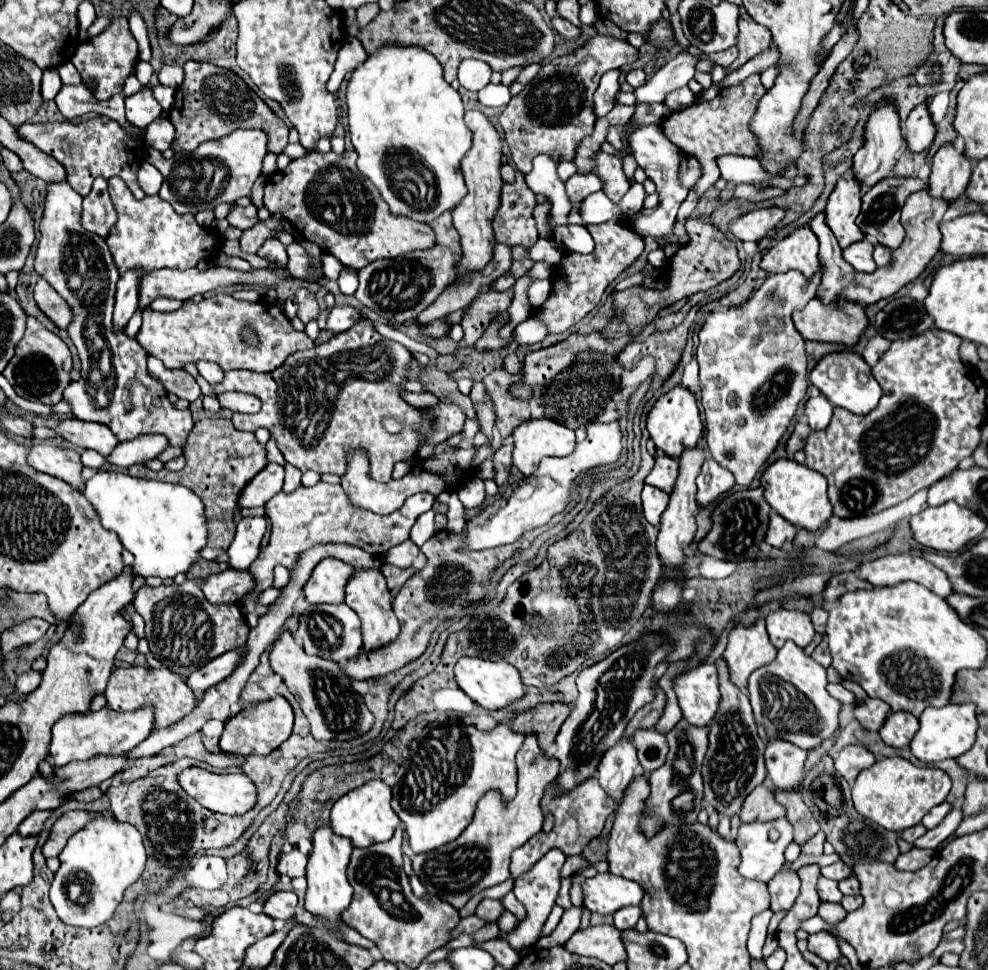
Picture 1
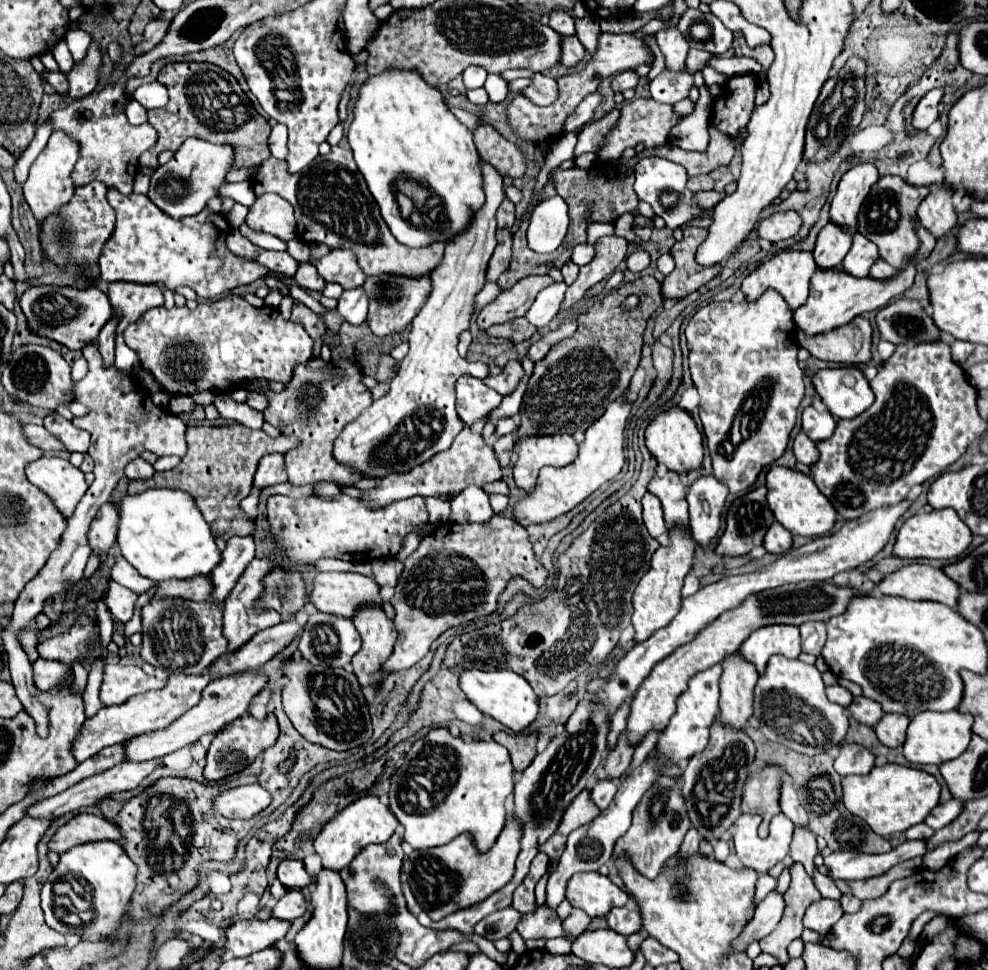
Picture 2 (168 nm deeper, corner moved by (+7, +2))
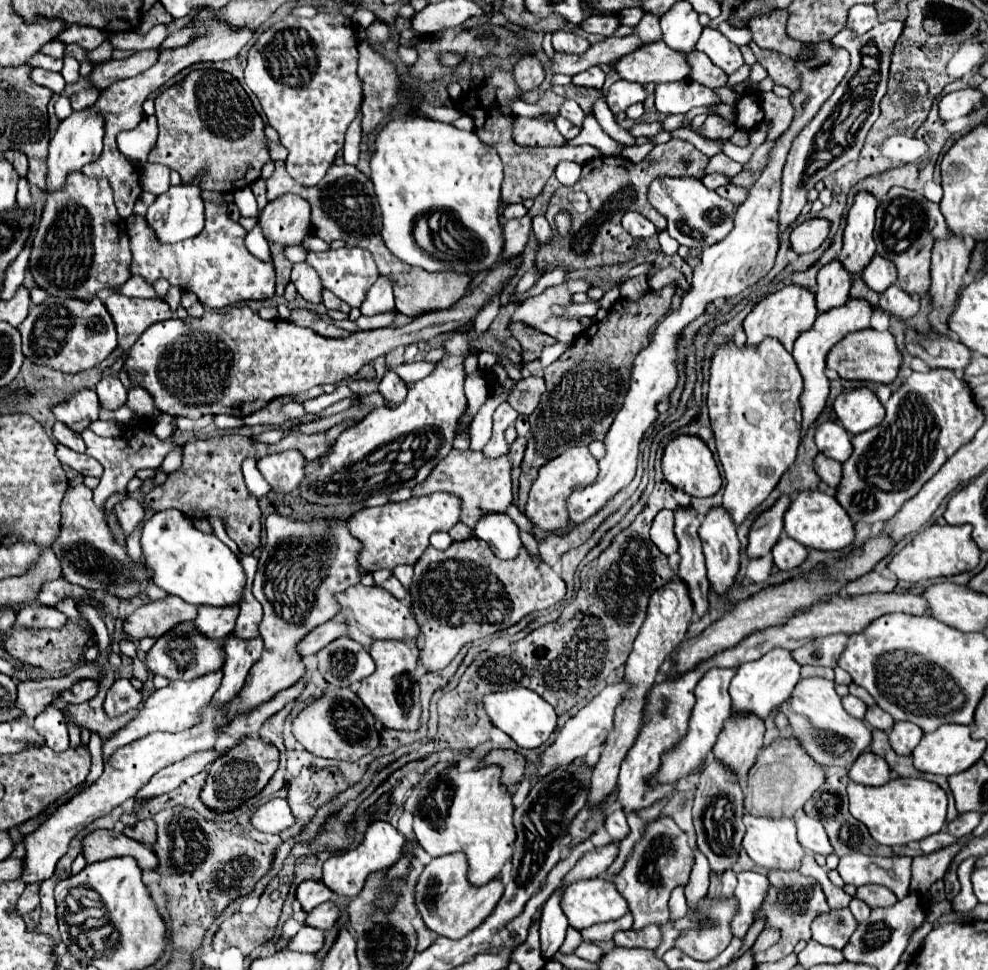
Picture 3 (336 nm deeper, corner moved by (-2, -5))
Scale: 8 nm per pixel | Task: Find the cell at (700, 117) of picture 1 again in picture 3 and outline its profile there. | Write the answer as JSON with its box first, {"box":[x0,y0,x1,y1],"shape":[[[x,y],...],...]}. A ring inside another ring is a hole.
{"box":[735,93,763,131],"shape":[[[755,93],[741,95],[735,109],[737,109],[735,125],[741,131],[751,131],[755,125],[759,125],[763,121],[763,111],[759,107],[759,97]]]}

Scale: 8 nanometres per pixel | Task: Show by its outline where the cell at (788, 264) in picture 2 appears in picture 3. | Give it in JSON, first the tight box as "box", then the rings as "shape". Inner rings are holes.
{"box":[743,285,817,351],"shape":[[[789,285],[779,289],[777,293],[771,293],[767,297],[763,297],[753,309],[751,313],[745,317],[743,321],[743,329],[747,335],[749,345],[757,345],[761,343],[761,339],[765,337],[777,337],[787,349],[793,351],[793,341],[797,339],[797,335],[805,329],[811,329],[813,321],[817,317],[817,307],[815,307],[815,293],[809,291],[803,285]]]}

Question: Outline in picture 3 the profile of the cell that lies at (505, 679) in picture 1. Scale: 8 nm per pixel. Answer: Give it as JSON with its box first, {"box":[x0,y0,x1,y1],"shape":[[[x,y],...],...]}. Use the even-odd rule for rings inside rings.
{"box":[483,687,557,749],"shape":[[[527,687],[487,693],[487,695],[483,695],[483,707],[485,707],[491,723],[495,727],[499,727],[501,731],[505,731],[519,747],[525,747],[525,749],[535,749],[539,745],[543,745],[557,725],[557,715],[555,715],[553,707],[543,697],[539,697],[535,691],[531,691]]]}

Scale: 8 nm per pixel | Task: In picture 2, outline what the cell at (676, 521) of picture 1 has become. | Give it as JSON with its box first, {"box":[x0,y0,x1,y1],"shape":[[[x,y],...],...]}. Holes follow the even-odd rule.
{"box":[632,528,694,642],"shape":[[[686,528],[680,530],[670,530],[668,532],[668,546],[660,546],[656,554],[652,556],[652,564],[648,574],[642,576],[638,582],[632,604],[634,604],[634,614],[632,614],[632,626],[634,626],[634,642],[644,642],[648,640],[656,630],[668,626],[672,618],[680,612],[682,606],[682,582],[684,576],[692,570],[692,554],[694,554],[694,540]]]}

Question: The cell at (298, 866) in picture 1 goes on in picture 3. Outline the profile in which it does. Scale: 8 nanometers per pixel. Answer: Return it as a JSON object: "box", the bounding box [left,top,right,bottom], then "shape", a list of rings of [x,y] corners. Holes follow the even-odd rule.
{"box":[297,879,333,911],"shape":[[[307,879],[307,881],[301,881],[297,885],[297,901],[301,903],[301,907],[307,911],[307,909],[313,909],[317,907],[319,903],[325,903],[333,897],[333,891],[327,889],[327,885],[323,881],[313,881],[313,879]]]}

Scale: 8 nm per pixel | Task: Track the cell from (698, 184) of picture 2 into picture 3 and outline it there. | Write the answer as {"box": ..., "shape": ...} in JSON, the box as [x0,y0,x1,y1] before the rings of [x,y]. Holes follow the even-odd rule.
{"box":[703,173,729,189],"shape":[[[713,173],[713,175],[705,175],[703,179],[703,185],[707,187],[707,189],[717,189],[717,187],[721,187],[721,185],[727,185],[729,183],[729,179],[725,179],[725,175],[721,175],[721,173]]]}

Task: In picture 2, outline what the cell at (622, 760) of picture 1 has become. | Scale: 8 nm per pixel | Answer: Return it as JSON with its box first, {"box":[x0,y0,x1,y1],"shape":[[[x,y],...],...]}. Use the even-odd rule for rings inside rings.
{"box":[592,778,616,810],"shape":[[[602,778],[602,780],[596,782],[596,786],[592,790],[592,800],[600,810],[606,810],[610,806],[614,794],[616,794],[616,782],[608,780],[608,778]]]}

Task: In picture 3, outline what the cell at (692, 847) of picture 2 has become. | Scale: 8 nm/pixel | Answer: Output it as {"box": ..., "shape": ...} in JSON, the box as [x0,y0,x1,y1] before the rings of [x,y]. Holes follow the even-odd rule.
{"box":[669,885,687,919],"shape":[[[679,885],[673,889],[669,899],[669,911],[671,919],[681,919],[687,915],[687,901],[685,901],[685,885]]]}

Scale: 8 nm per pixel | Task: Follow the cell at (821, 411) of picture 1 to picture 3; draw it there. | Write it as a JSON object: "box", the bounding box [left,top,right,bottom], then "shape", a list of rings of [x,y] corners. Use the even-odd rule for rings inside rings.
{"box":[815,421,853,463],"shape":[[[825,421],[825,423],[817,425],[815,443],[823,455],[827,455],[839,463],[849,459],[849,453],[853,451],[851,435],[841,427],[839,421]]]}

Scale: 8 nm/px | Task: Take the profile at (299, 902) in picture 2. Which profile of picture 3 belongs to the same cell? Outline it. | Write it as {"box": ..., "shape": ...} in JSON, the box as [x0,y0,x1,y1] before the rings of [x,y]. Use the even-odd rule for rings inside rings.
{"box":[305,901,339,929],"shape":[[[327,901],[323,905],[317,905],[315,909],[311,909],[307,913],[305,923],[309,927],[317,927],[317,929],[331,929],[333,923],[339,919],[339,909],[333,905],[333,901]]]}

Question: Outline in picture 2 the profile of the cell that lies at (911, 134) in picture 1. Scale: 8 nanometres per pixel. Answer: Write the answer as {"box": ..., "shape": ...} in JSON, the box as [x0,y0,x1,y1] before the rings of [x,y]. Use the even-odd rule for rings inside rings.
{"box":[912,88,944,130],"shape":[[[934,88],[918,102],[918,106],[914,110],[914,116],[912,116],[914,128],[926,130],[940,116],[938,106],[942,102],[942,96],[944,96],[944,88]]]}

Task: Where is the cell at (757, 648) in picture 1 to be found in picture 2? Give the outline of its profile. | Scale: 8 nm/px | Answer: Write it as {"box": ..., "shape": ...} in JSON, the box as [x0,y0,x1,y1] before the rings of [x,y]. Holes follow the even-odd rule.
{"box":[720,654,758,730],"shape":[[[730,654],[722,660],[722,678],[720,678],[720,722],[724,722],[724,726],[730,726],[734,730],[744,730],[748,726],[748,720],[752,716],[752,706],[754,706],[754,686],[758,680],[758,672],[756,666],[750,666],[748,662],[744,662],[742,658],[738,658],[736,654]]]}

